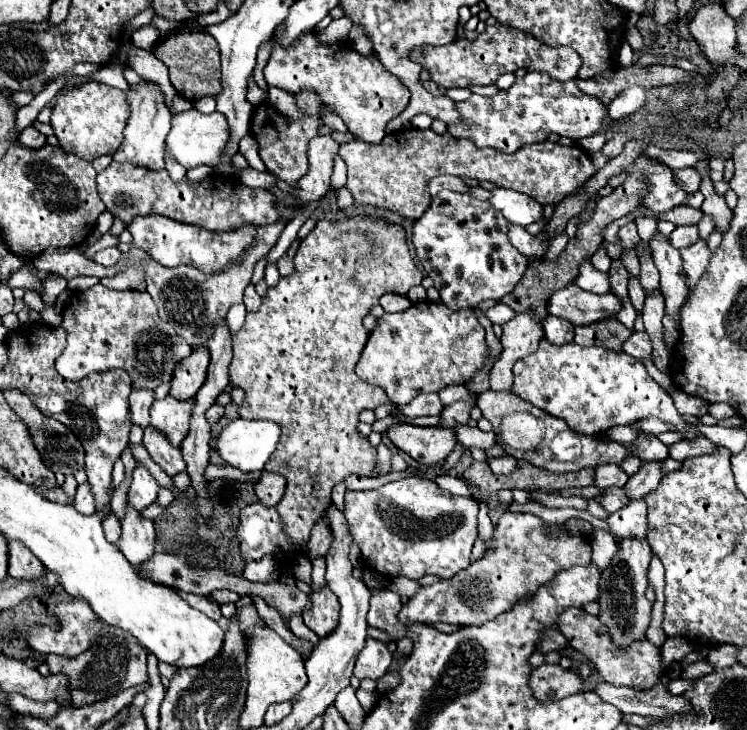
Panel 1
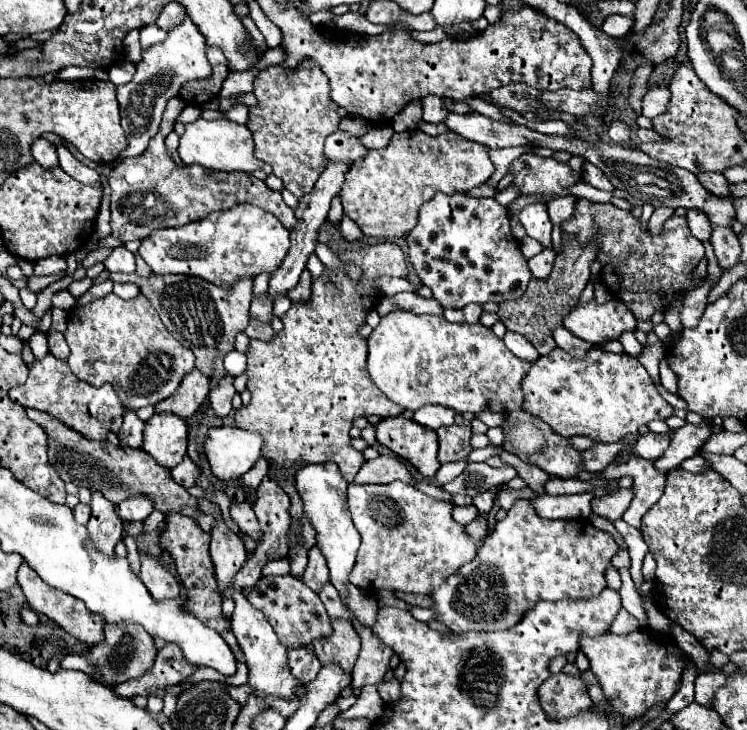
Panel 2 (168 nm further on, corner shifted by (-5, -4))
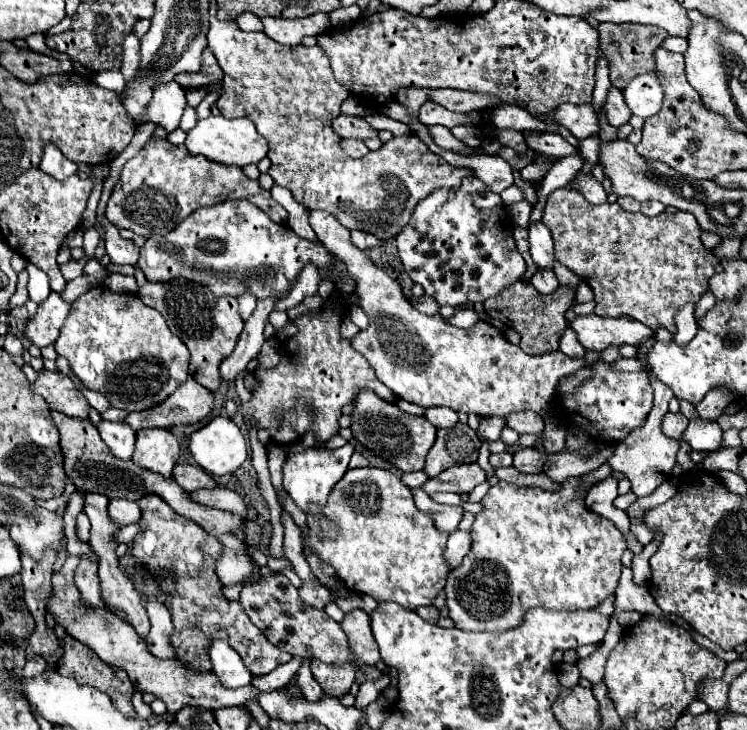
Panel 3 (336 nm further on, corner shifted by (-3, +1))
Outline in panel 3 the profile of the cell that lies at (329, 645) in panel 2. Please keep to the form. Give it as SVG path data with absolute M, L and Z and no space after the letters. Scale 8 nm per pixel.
M311 659L311 671L325 693L333 693L333 697L341 697L355 683L355 665L327 665L319 659Z

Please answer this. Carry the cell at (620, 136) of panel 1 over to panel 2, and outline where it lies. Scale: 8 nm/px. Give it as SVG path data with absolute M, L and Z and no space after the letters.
M611 122L609 126L609 138L617 144L629 144L629 136L631 136L631 128L625 122Z

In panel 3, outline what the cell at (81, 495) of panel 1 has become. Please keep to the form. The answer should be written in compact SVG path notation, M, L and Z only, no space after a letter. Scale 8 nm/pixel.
M81 511L79 515L77 515L77 537L81 539L81 541L89 541L89 529L91 529L91 525L89 525L89 519L87 519L87 515Z

